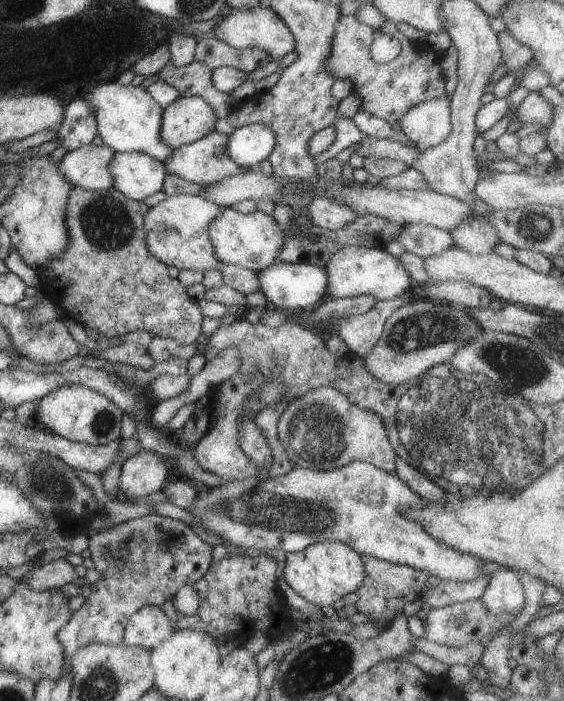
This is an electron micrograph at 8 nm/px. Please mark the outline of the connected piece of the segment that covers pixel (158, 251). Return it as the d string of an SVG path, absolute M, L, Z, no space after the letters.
M178 194L167 197L166 200L149 208L143 220L146 230L148 251L167 266L175 266L182 270L198 270L205 272L222 270L224 262L216 258L214 246L208 234L208 226L222 214L222 206L204 200L200 196Z

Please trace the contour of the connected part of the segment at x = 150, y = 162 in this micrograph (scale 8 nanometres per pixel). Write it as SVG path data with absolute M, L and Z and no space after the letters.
M116 153L112 158L110 172L114 178L113 188L134 201L162 191L167 172L164 163L143 153Z

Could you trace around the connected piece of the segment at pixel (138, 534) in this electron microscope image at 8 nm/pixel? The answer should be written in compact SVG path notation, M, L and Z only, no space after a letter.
M154 514L92 534L89 549L102 580L91 585L92 594L57 634L66 660L63 675L71 672L70 661L82 646L120 644L127 621L142 606L162 606L176 595L180 586L202 580L214 560L213 547L187 524Z

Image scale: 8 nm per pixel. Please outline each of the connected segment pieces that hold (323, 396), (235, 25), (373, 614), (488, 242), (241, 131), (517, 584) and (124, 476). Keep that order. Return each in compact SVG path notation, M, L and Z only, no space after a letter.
M320 387L304 394L304 398L296 398L289 402L278 423L280 442L290 455L295 467L303 467L316 471L332 471L344 467L354 461L363 461L388 473L396 472L397 454L389 442L384 424L374 412L354 406L346 396L334 388Z
M267 5L251 10L234 9L232 14L221 18L211 34L218 38L218 41L228 42L228 45L233 48L260 48L260 50L268 52L272 61L280 61L285 55L296 50L294 34L290 32L290 28L284 23L284 20Z
M362 555L364 562L364 580L360 588L356 590L358 602L355 604L358 613L369 616L371 621L380 622L393 620L398 614L404 612L404 606L408 602L415 602L421 598L422 589L426 581L431 577L424 570L416 570L410 566L393 564L378 558Z
M484 216L466 218L464 224L454 228L450 234L459 248L480 256L494 252L500 242L496 230Z
M248 123L230 134L226 151L238 166L253 169L268 159L275 148L276 130L261 123Z
M500 569L492 576L481 602L492 614L519 614L525 606L521 573L513 569Z
M143 450L123 463L119 489L124 492L128 501L144 500L153 492L162 490L167 477L168 468L164 457Z

